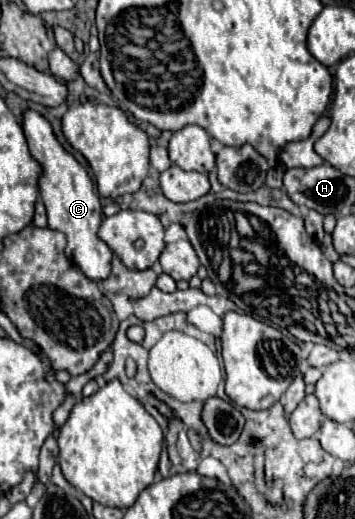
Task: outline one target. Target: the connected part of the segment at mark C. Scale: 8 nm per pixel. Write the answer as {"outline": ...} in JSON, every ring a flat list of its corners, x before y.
{"outline":[[34,110,24,112,24,134,28,140,30,156,42,166,40,172,40,194,48,212,48,228,66,234,66,258,78,266,86,278,102,282,110,276,112,250,98,238,98,228,102,222,102,206,98,192,88,178,86,170,68,154,56,140,50,122]]}

